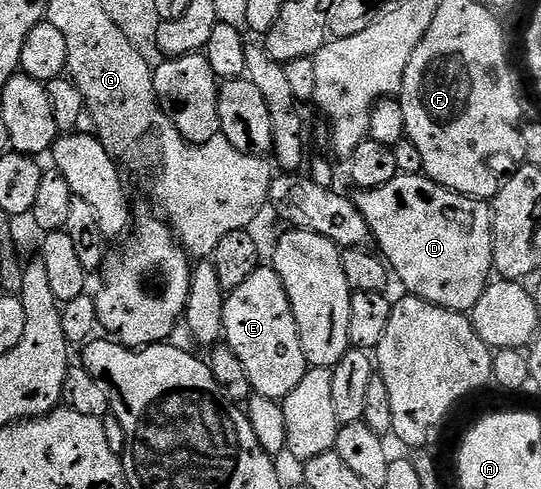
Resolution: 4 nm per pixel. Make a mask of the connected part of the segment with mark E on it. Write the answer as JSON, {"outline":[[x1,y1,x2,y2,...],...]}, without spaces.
{"outline":[[259,265,258,270,240,284,240,288,227,293,224,328,225,345,240,356,240,364,244,364,244,372,248,372,255,394,281,400,288,397,300,380,304,380,308,369,304,348,300,348,288,292,273,265]]}

